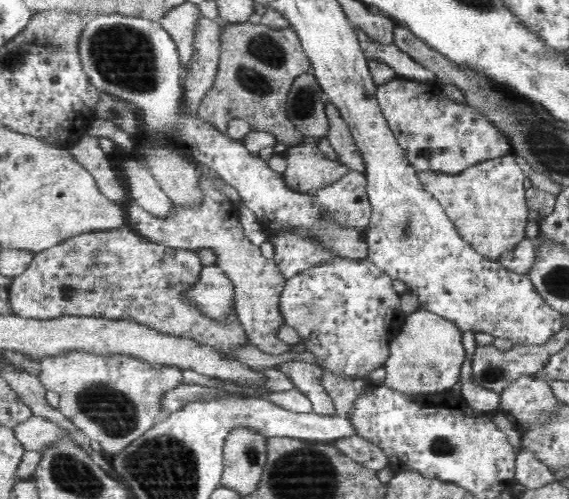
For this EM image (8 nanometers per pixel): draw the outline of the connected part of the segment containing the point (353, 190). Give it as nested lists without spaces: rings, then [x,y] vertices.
[[[348,170],[340,180],[314,193],[317,205],[329,209],[333,219],[352,229],[365,232],[371,219],[371,204],[365,174]]]

